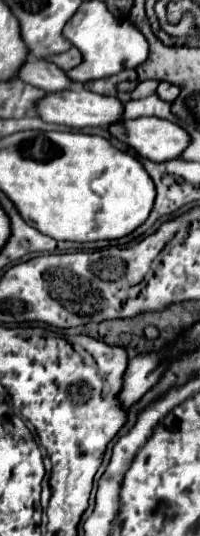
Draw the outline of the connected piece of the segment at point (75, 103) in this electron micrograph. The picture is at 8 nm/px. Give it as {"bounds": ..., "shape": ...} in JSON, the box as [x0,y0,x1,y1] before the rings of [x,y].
{"bounds":[38,87,122,129],"shape":[[[72,87],[70,91],[48,93],[46,99],[42,99],[42,103],[38,103],[38,117],[44,123],[68,125],[72,129],[82,129],[82,127],[108,127],[110,123],[116,123],[116,121],[122,119],[122,103],[116,97],[94,95],[92,91],[86,91],[82,87]]]}

